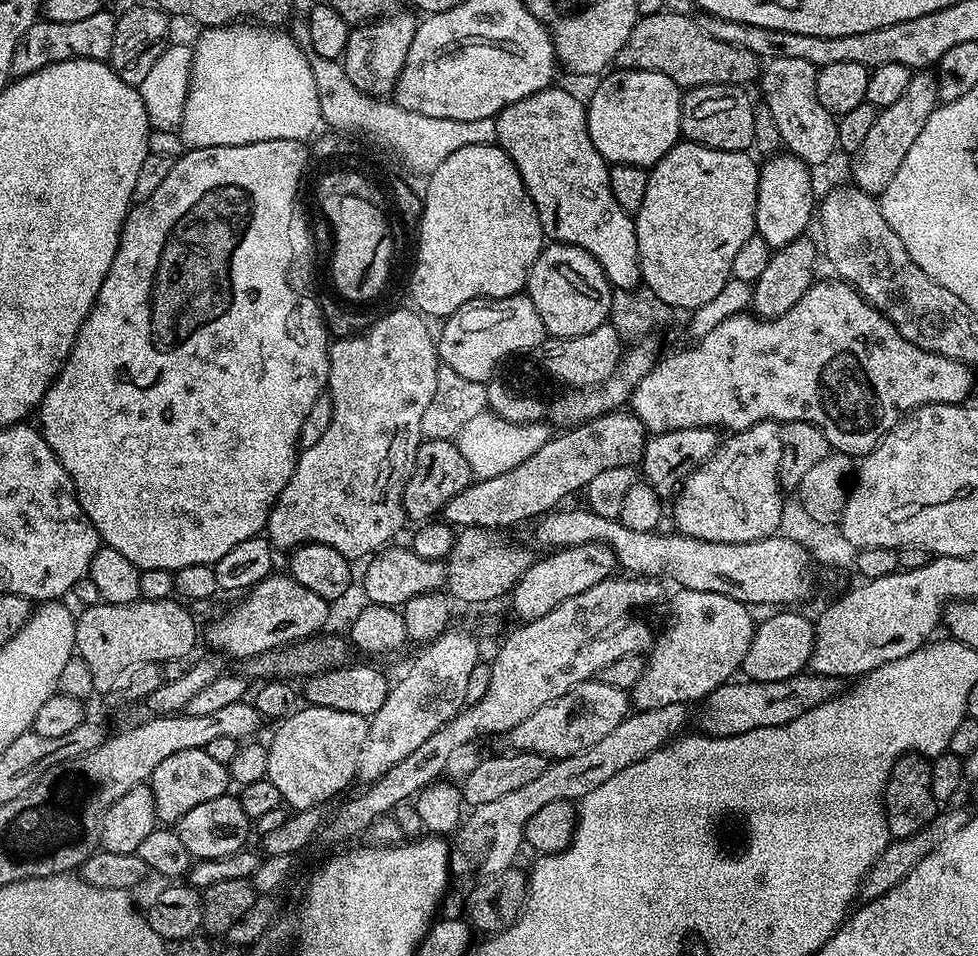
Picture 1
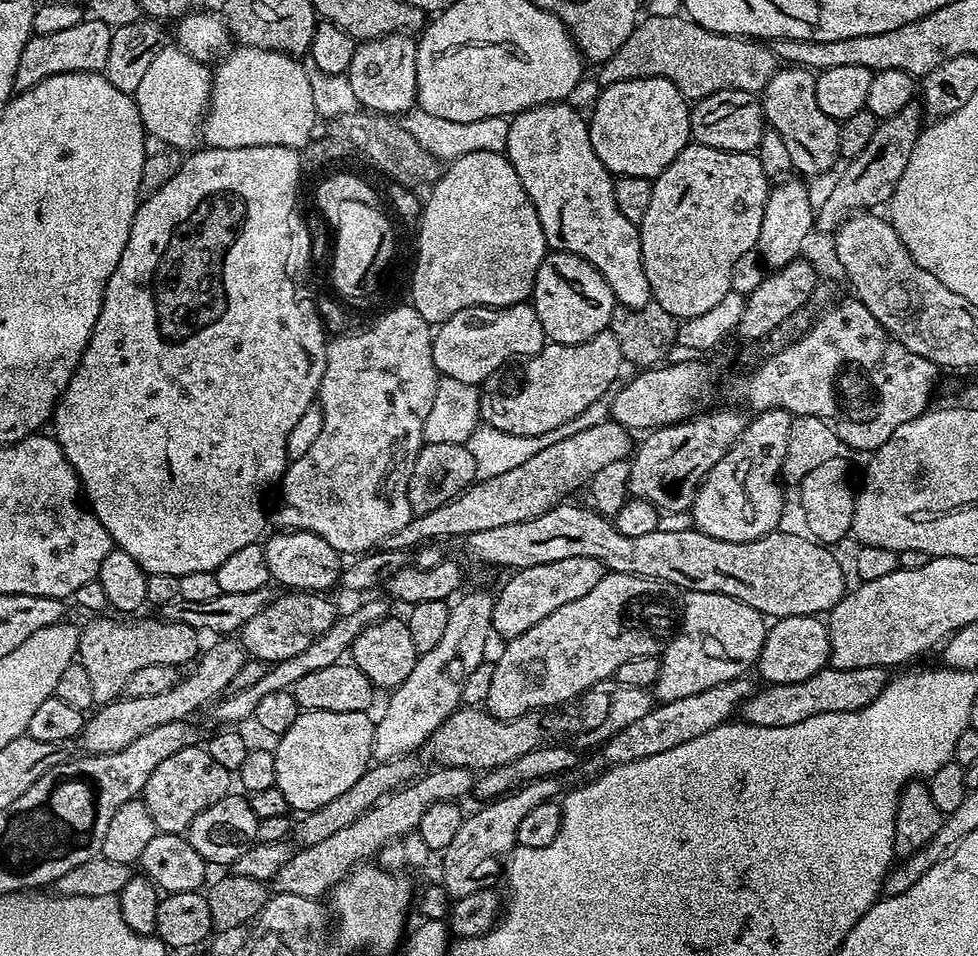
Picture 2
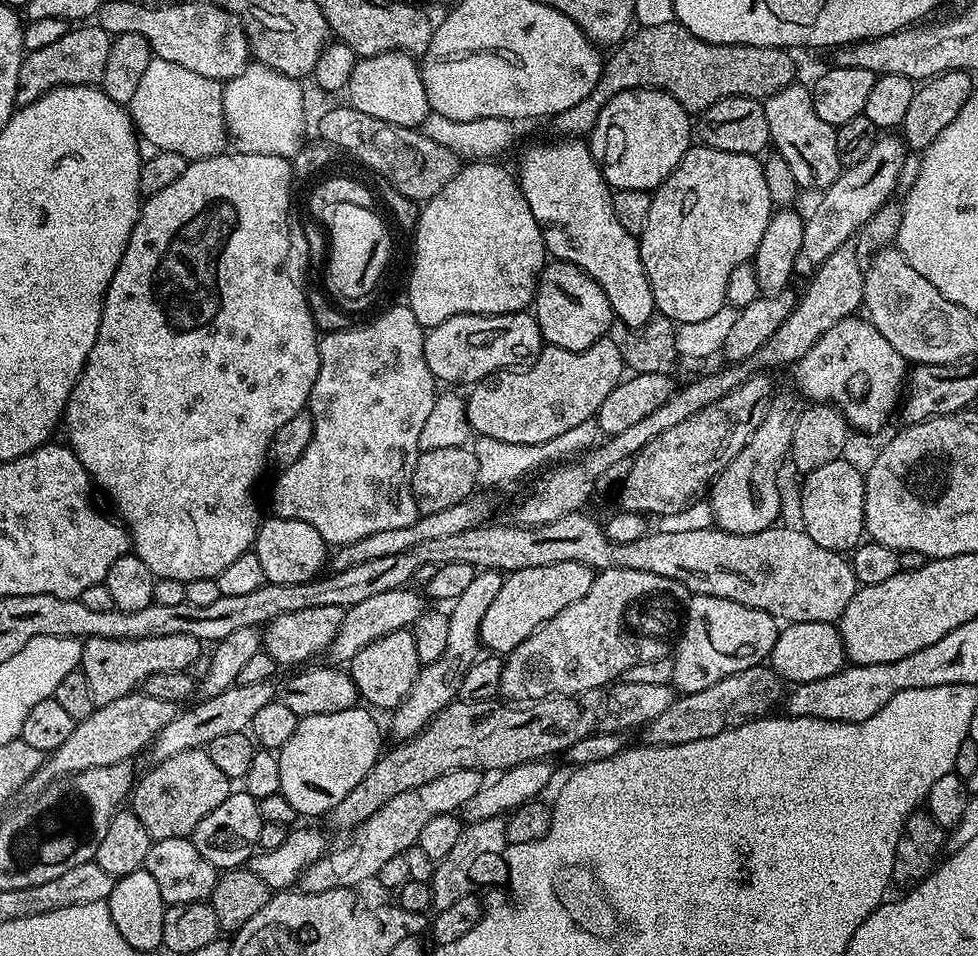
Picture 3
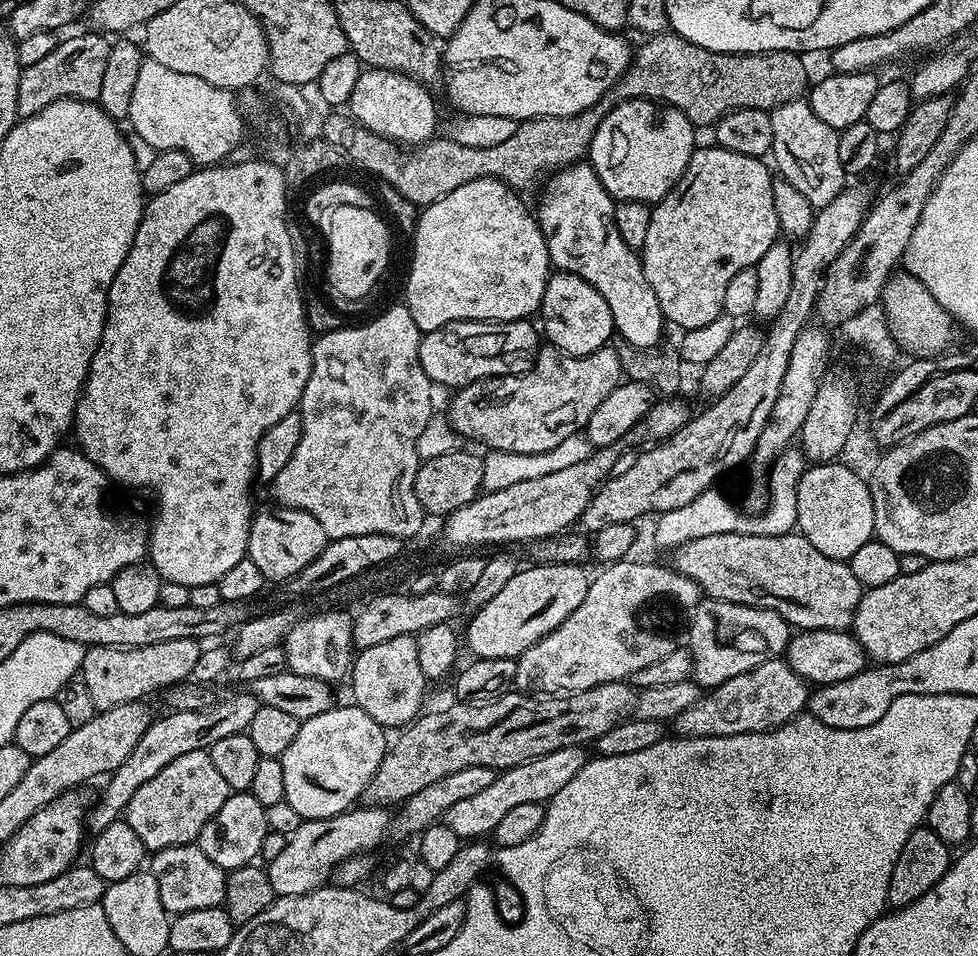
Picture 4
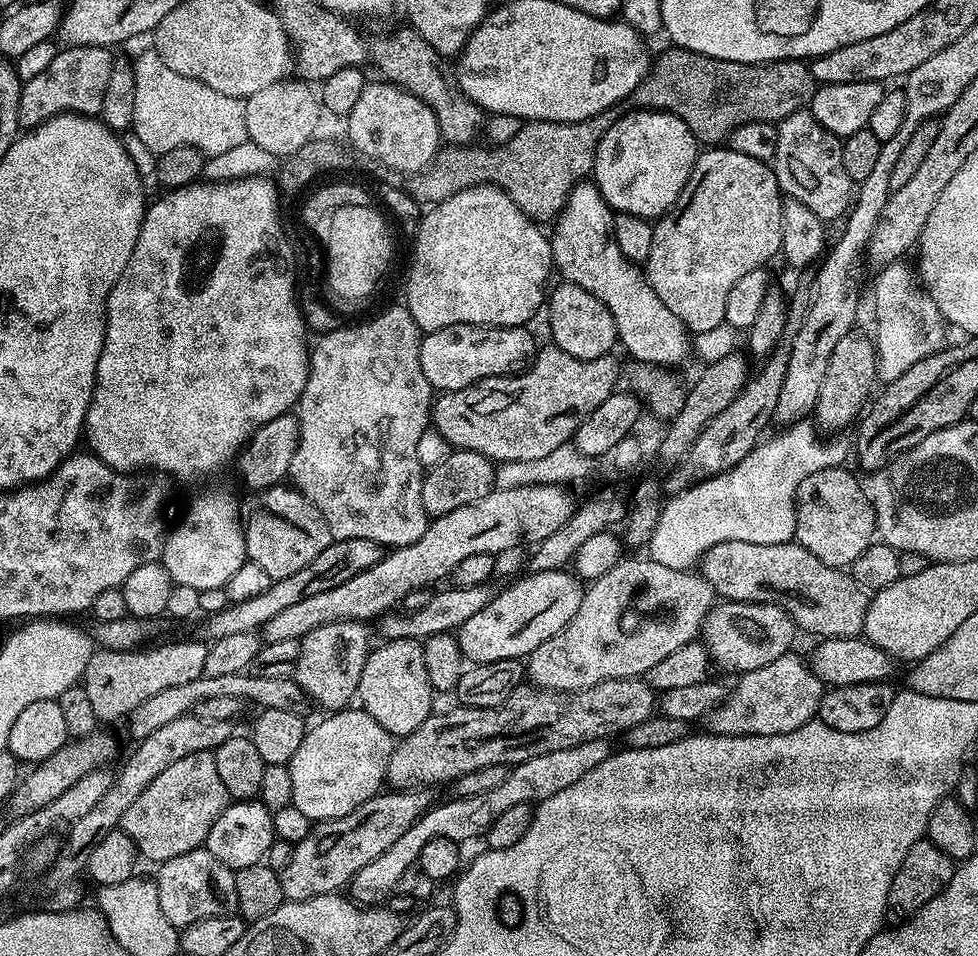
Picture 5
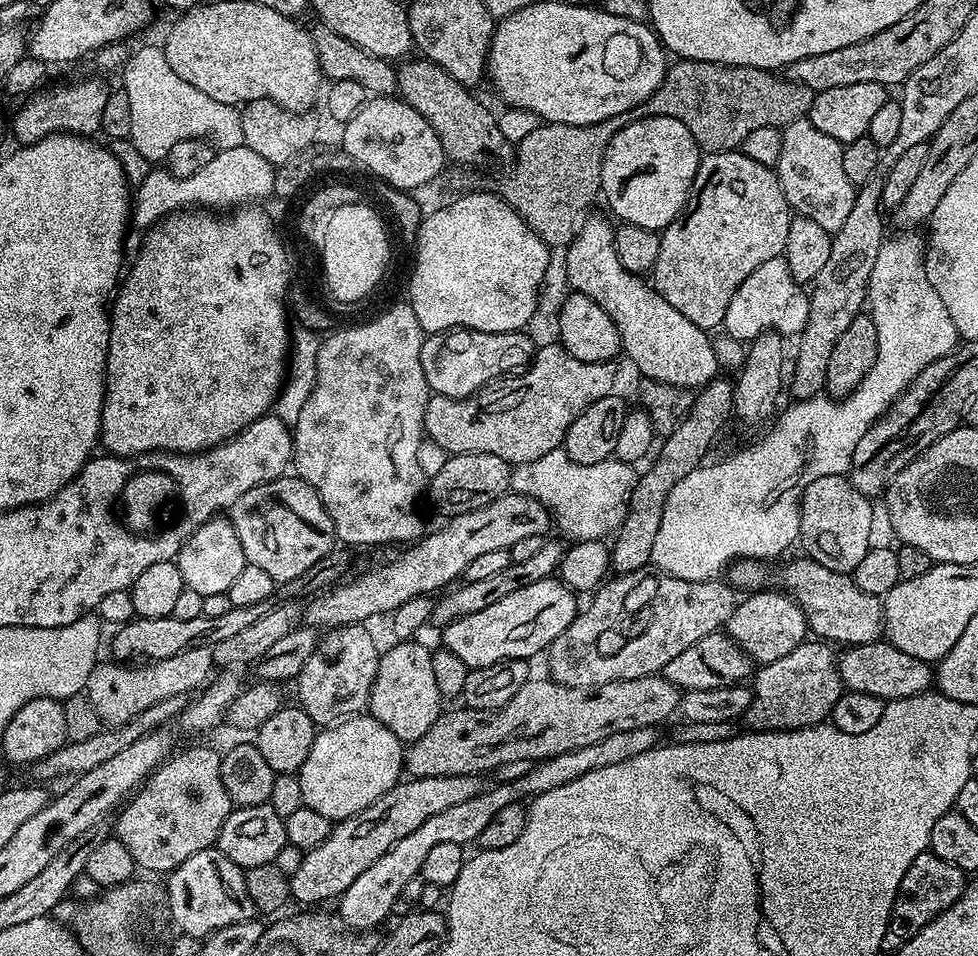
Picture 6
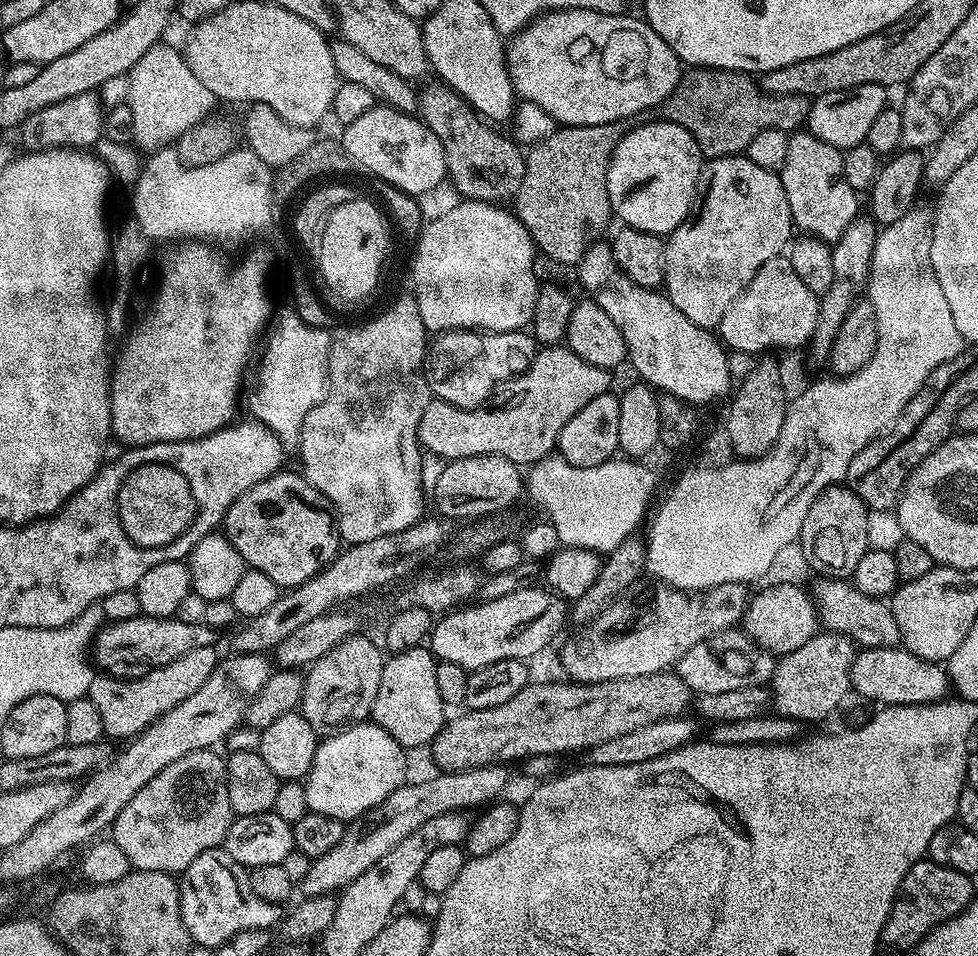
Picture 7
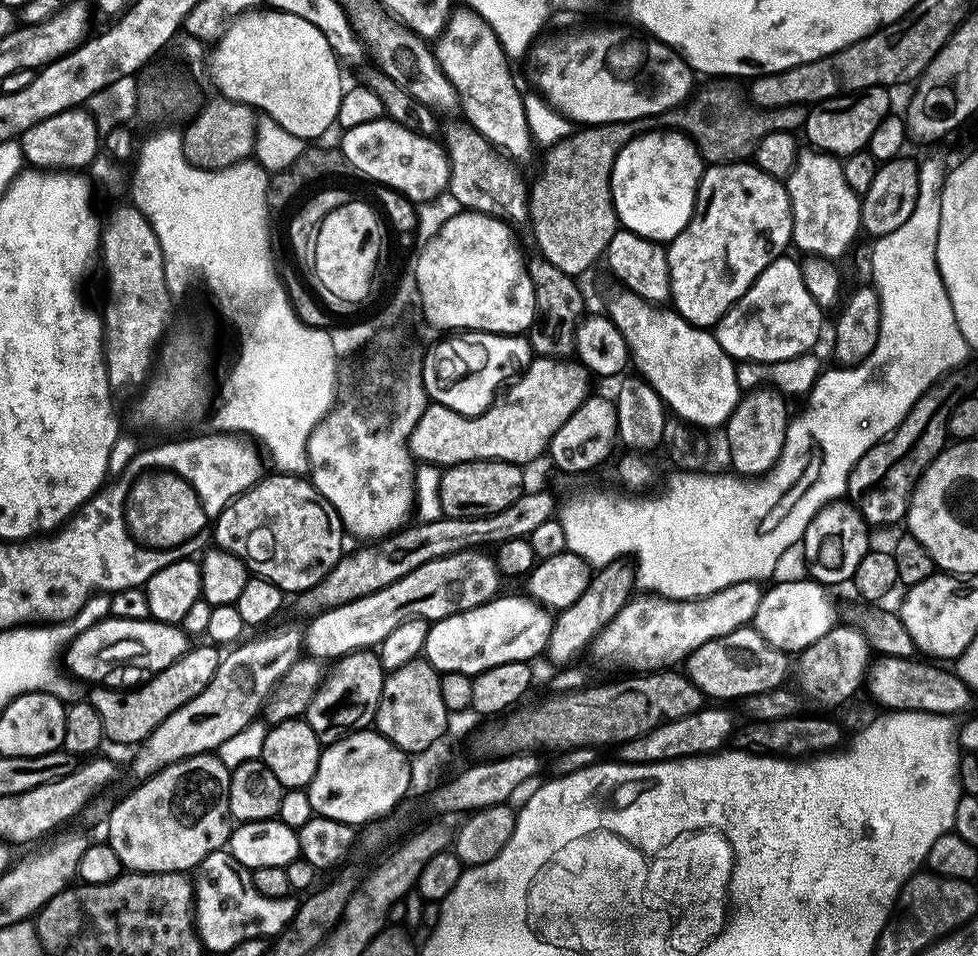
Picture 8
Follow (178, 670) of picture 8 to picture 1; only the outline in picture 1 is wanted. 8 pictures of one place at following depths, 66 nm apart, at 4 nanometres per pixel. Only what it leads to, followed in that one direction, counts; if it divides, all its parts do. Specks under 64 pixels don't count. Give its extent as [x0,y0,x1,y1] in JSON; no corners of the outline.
[76,599,198,693]

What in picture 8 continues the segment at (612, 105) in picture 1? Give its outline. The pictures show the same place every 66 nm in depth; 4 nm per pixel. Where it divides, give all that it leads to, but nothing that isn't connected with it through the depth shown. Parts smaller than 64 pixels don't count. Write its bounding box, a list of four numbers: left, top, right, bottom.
[612,128,706,242]

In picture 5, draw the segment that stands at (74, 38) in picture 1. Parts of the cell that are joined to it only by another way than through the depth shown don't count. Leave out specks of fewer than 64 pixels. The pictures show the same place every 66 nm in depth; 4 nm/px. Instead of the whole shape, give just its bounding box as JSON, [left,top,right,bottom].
[18,46,114,129]

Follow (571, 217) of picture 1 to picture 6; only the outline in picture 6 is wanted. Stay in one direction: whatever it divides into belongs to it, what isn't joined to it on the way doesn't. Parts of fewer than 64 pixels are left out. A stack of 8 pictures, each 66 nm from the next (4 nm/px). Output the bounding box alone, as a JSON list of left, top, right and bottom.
[563,215,721,390]

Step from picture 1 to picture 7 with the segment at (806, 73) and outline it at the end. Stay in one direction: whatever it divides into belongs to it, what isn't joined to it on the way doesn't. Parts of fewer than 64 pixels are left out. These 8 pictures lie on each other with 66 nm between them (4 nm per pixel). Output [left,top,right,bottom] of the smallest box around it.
[778,130,861,242]

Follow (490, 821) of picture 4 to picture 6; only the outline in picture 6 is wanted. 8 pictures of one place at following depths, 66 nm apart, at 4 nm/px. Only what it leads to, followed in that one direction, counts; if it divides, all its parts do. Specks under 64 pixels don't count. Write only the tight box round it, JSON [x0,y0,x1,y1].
[338,728,658,934]

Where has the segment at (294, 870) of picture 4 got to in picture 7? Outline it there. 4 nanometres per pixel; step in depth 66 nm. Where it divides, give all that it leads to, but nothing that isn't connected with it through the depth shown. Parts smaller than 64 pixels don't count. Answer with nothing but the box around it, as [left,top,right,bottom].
[298,764,509,897]

